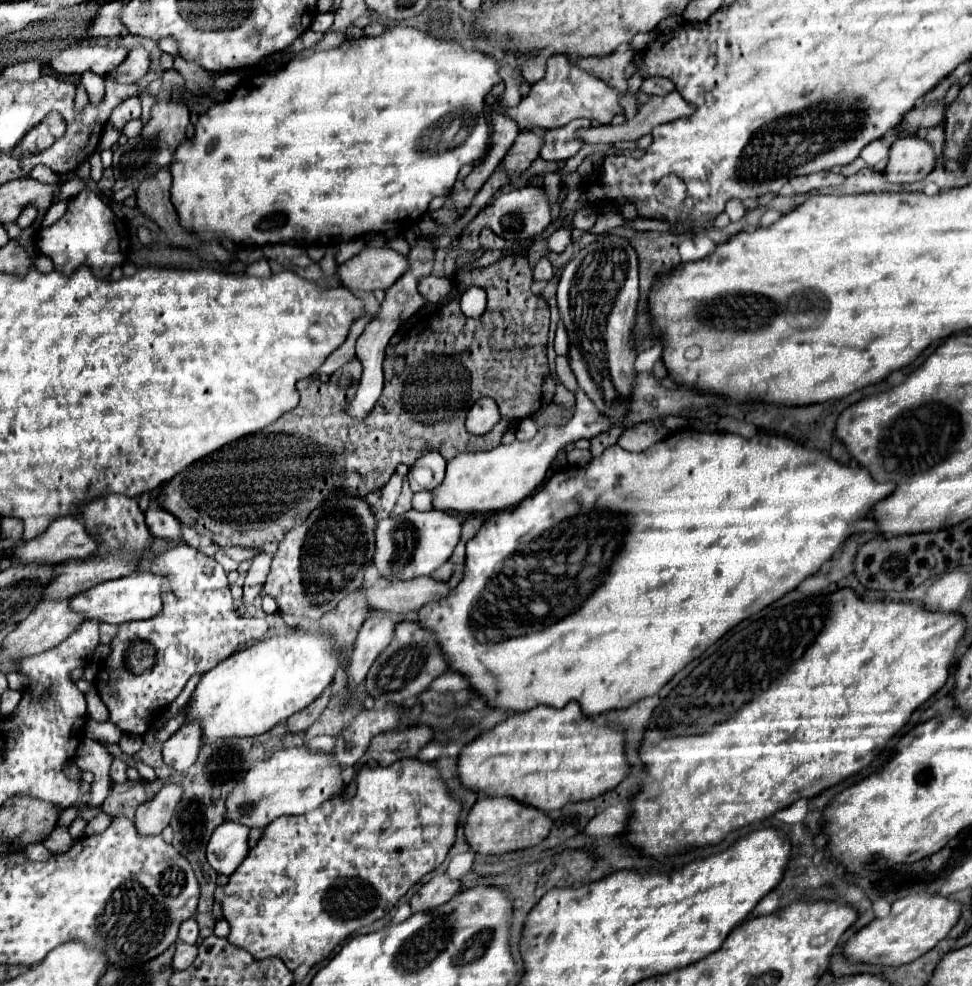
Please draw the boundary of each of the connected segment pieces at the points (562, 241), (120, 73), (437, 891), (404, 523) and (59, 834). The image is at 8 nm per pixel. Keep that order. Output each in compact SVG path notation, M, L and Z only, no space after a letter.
M558 228L550 238L548 238L548 248L550 252L556 252L556 254L562 254L564 248L572 242L572 230L570 228Z
M134 48L130 50L128 58L110 74L112 78L116 78L118 82L124 84L134 84L138 80L142 80L150 70L150 54L146 48Z
M446 872L436 874L430 882L426 882L410 900L412 912L424 912L430 908L448 902L456 892L460 892L460 880L452 880Z
M410 510L398 516L398 520L396 518L378 520L374 564L380 576L388 580L430 576L452 556L462 536L462 524L464 524L462 516L452 512L442 512L442 510L428 510L428 512Z
M56 826L56 830L54 832L50 832L44 840L42 840L42 844L50 850L50 852L66 852L70 846L72 846L72 838L70 838L70 834L68 834L68 826Z

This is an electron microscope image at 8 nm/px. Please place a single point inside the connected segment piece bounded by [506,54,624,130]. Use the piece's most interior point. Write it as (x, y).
(567, 92)

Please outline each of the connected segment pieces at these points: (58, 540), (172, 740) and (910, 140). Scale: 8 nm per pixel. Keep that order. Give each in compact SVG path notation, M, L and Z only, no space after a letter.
M80 514L60 516L38 538L26 542L22 548L16 548L14 560L24 564L60 564L72 558L84 558L88 554L94 554L98 546L98 538L90 536L90 532L86 530L86 522Z
M190 720L190 722L184 722L182 728L164 742L162 756L164 756L164 762L168 766L184 772L196 762L198 750L202 746L204 746L204 742L202 742L202 722Z
M902 136L890 148L888 166L884 170L888 182L910 184L924 180L936 166L934 146L918 136Z

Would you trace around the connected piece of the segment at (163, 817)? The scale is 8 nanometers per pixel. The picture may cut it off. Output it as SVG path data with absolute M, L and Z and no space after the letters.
M166 784L154 798L146 800L136 810L136 828L140 834L160 834L172 820L174 808L182 798L182 786Z

